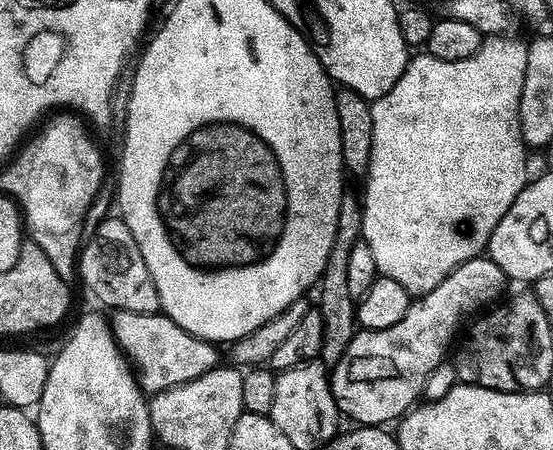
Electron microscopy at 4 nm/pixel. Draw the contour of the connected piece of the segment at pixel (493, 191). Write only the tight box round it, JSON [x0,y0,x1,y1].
[361,35,527,295]

